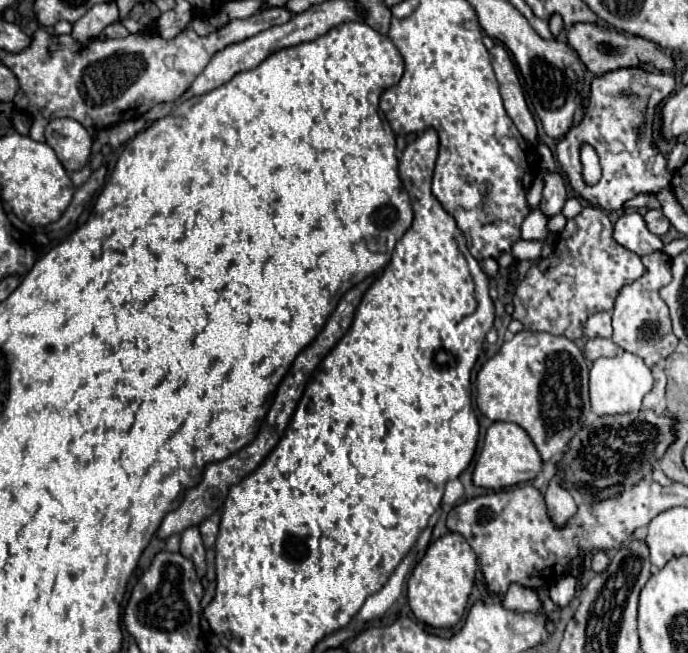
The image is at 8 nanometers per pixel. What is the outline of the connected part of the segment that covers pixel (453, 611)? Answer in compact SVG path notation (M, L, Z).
M446 533L434 541L408 579L408 603L416 619L438 629L458 625L472 593L476 567L476 553L460 533Z

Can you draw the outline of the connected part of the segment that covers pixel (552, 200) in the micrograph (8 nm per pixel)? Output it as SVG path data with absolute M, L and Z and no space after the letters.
M542 171L540 177L544 179L544 195L542 195L542 201L538 205L538 209L548 215L548 217L554 217L562 211L564 207L564 201L566 201L566 187L564 187L564 181L558 173L546 173Z

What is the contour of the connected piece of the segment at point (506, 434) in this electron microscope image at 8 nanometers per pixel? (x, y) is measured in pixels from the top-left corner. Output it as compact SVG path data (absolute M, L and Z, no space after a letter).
M496 421L486 431L484 447L482 447L482 453L474 465L472 479L478 487L502 489L502 487L510 487L510 485L516 485L522 481L536 479L536 475L542 471L542 465L544 463L542 463L542 457L540 457L536 445L532 443L530 435L520 425Z

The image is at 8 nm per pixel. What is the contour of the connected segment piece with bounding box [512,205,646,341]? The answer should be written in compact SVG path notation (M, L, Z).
M588 205L580 211L580 215L576 215L574 219L570 219L566 223L566 229L558 235L558 243L556 243L552 255L536 261L530 267L530 271L526 273L526 277L522 279L520 289L516 287L512 317L522 321L524 329L528 329L528 331L544 331L544 333L562 335L562 337L568 337L570 341L576 341L582 337L582 327L584 327L586 319L594 313L610 311L614 307L618 291L624 285L636 281L644 271L646 269L644 269L640 257L636 253L624 249L622 245L618 245L612 239L612 223L610 223L608 215L602 209Z

